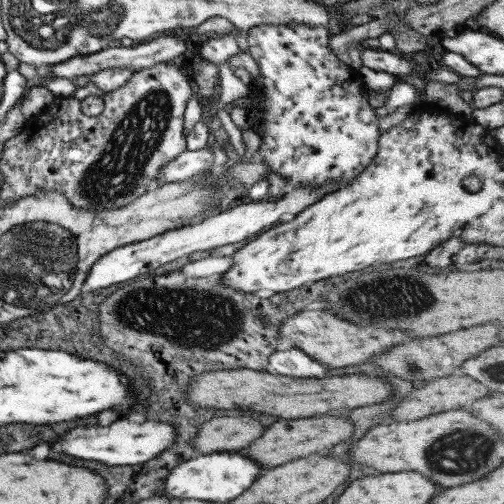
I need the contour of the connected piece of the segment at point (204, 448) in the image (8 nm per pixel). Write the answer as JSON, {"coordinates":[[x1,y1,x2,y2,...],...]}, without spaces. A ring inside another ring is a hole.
{"coordinates":[[246,415,215,416,201,423,191,444,199,454,237,452,261,436,265,428,259,420]]}

